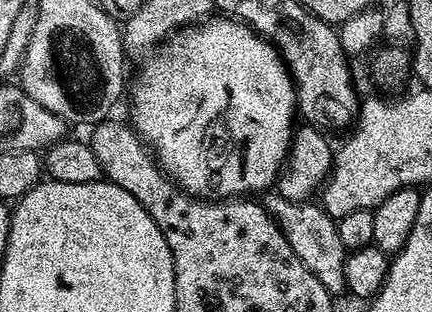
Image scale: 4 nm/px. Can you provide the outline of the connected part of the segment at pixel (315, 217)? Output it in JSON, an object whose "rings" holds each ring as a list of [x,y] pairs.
{"rings":[[[278,192],[268,193],[263,200],[264,209],[274,217],[282,234],[289,240],[289,246],[298,258],[317,278],[325,289],[333,296],[339,295],[346,289],[344,272],[347,249],[341,244],[338,225],[328,216],[326,210],[313,202],[291,202]]]}

